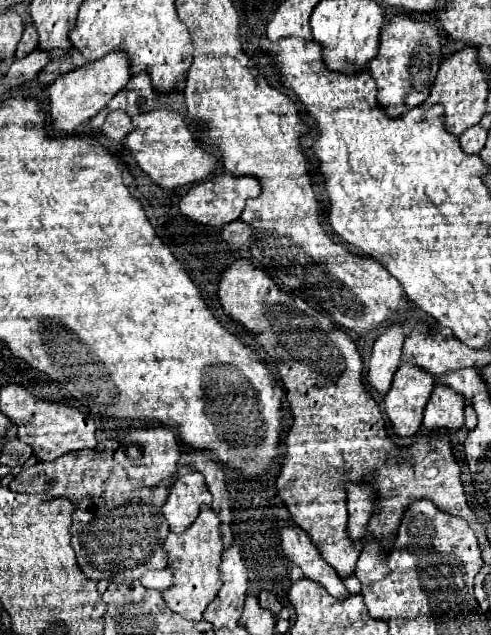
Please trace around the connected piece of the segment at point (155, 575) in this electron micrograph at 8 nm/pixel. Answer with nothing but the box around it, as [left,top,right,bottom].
[141,567,173,591]

